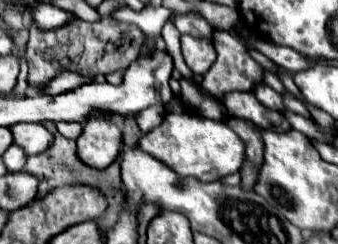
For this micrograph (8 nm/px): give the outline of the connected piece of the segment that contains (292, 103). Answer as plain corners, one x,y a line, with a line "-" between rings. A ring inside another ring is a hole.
284,92
282,94
282,99
287,110
300,114
308,119
312,119
312,116
307,110
306,106
290,92

